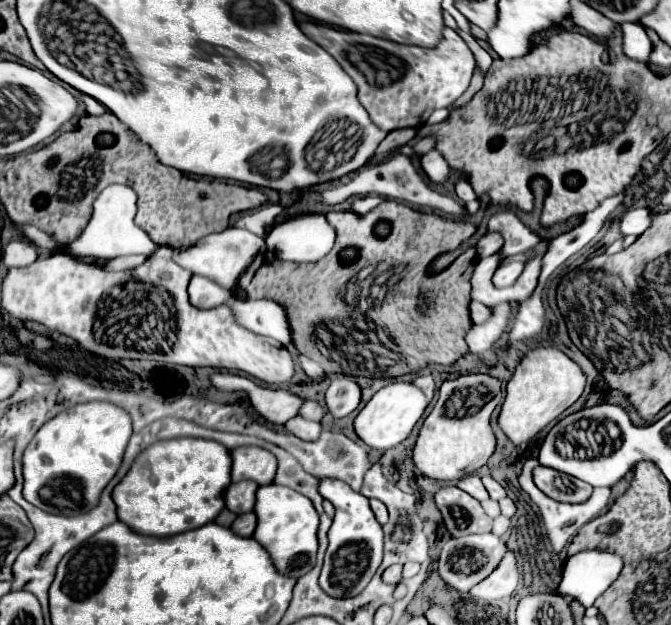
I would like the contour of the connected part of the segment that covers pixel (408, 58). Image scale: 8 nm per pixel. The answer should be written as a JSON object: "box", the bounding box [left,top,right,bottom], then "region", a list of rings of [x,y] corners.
{"box":[302,22,476,132],"region":[[[308,22],[302,30],[354,80],[358,86],[360,104],[366,108],[372,122],[386,132],[398,128],[420,128],[434,110],[446,108],[462,96],[476,66],[474,56],[464,40],[450,28],[444,28],[442,42],[432,50],[402,46],[382,38],[338,30],[326,24],[320,26]]]}

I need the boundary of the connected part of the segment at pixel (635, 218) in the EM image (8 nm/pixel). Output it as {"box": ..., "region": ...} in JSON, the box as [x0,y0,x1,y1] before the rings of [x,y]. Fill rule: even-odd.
{"box":[620,208,652,236],"region":[[[636,208],[636,210],[628,210],[622,220],[620,220],[620,232],[624,236],[632,234],[632,236],[640,236],[642,232],[646,232],[652,226],[652,212],[648,208]]]}

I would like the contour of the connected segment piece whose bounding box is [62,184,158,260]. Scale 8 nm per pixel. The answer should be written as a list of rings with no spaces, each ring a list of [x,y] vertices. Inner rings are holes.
[[[112,184],[94,202],[94,214],[86,230],[80,234],[76,242],[66,244],[62,250],[64,254],[76,256],[76,258],[94,258],[94,260],[112,260],[118,256],[128,256],[128,254],[146,254],[152,256],[158,246],[150,242],[144,230],[140,230],[134,224],[136,216],[136,194],[132,188],[122,186],[122,184]]]

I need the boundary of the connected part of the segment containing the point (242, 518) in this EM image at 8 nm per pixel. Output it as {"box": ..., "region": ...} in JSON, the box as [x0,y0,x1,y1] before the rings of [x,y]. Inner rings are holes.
{"box":[232,512,256,536],"region":[[[250,512],[250,514],[240,514],[234,524],[232,524],[232,530],[238,534],[238,536],[252,536],[254,530],[256,530],[256,514]]]}

